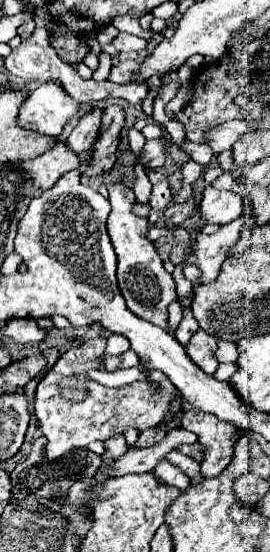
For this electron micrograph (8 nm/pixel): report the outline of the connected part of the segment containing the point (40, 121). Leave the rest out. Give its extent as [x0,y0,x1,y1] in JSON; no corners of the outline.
[19,83,81,135]

